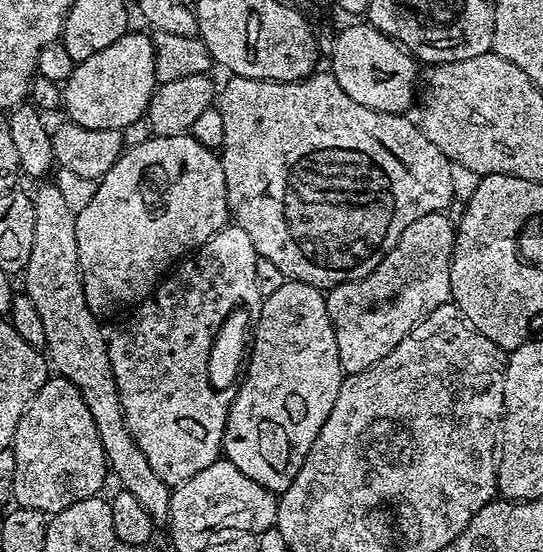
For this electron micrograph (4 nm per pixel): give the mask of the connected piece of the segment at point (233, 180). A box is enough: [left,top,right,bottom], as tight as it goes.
[218,70,454,290]

